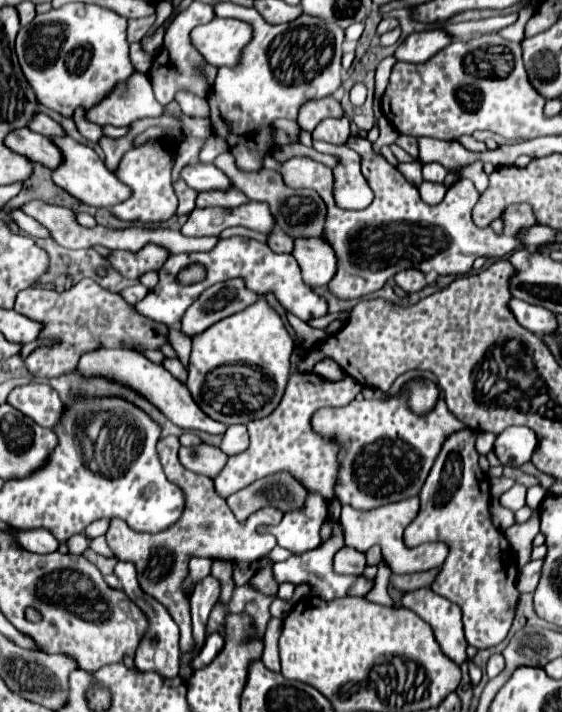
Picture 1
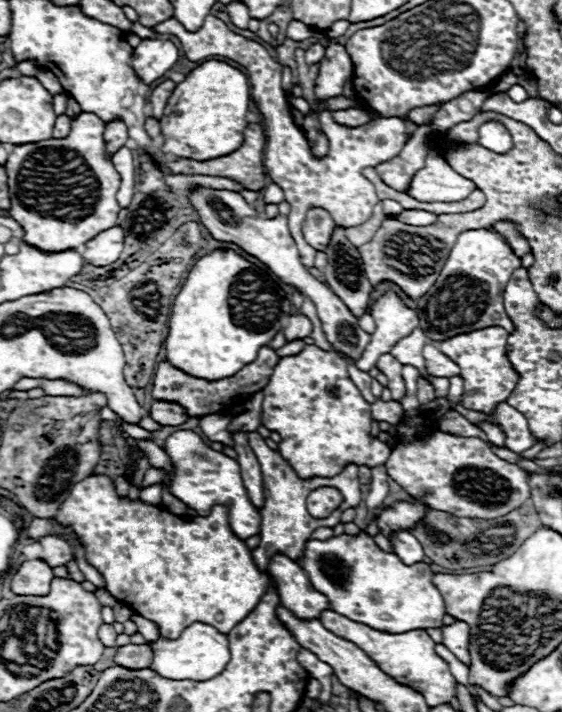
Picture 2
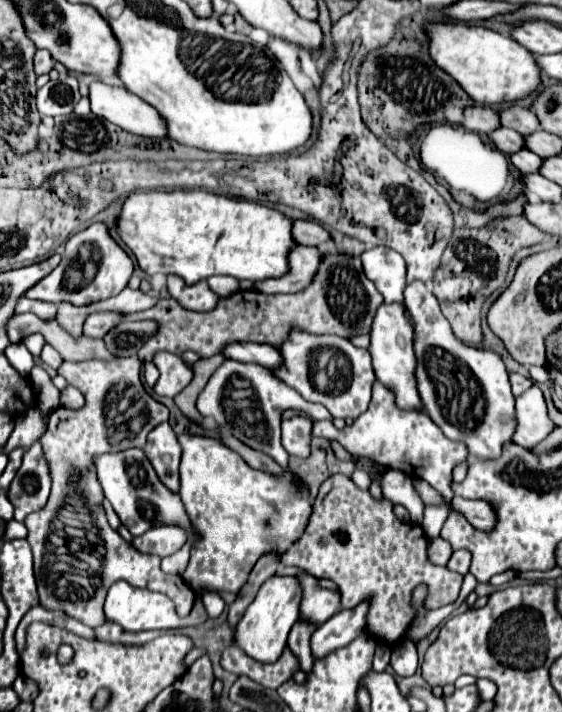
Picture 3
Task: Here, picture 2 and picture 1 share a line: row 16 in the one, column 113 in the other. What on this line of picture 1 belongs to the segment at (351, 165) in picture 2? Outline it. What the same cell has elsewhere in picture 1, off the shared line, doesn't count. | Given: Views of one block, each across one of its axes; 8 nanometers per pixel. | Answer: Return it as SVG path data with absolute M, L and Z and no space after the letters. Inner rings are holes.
M150 138L140 148L128 150L122 156L114 174L120 182L130 186L132 196L128 200L116 204L114 208L110 208L110 212L120 220L130 220L130 222L140 222L140 224L158 224L158 222L166 222L170 216L174 216L176 208L178 208L178 200L176 200L176 194L172 188L174 154L176 154L174 146L164 144L158 138Z

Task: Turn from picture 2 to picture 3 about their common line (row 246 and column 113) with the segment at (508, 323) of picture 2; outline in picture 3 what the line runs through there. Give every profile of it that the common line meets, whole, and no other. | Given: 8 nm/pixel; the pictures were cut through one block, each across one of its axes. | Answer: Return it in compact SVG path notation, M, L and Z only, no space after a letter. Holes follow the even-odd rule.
M128 448L122 452L110 452L94 456L94 466L98 482L104 490L104 496L110 500L120 522L130 530L132 536L142 536L152 526L160 524L180 524L188 530L188 546L192 544L192 526L186 516L186 510L180 502L180 496L170 492L156 476L148 458L140 448Z

